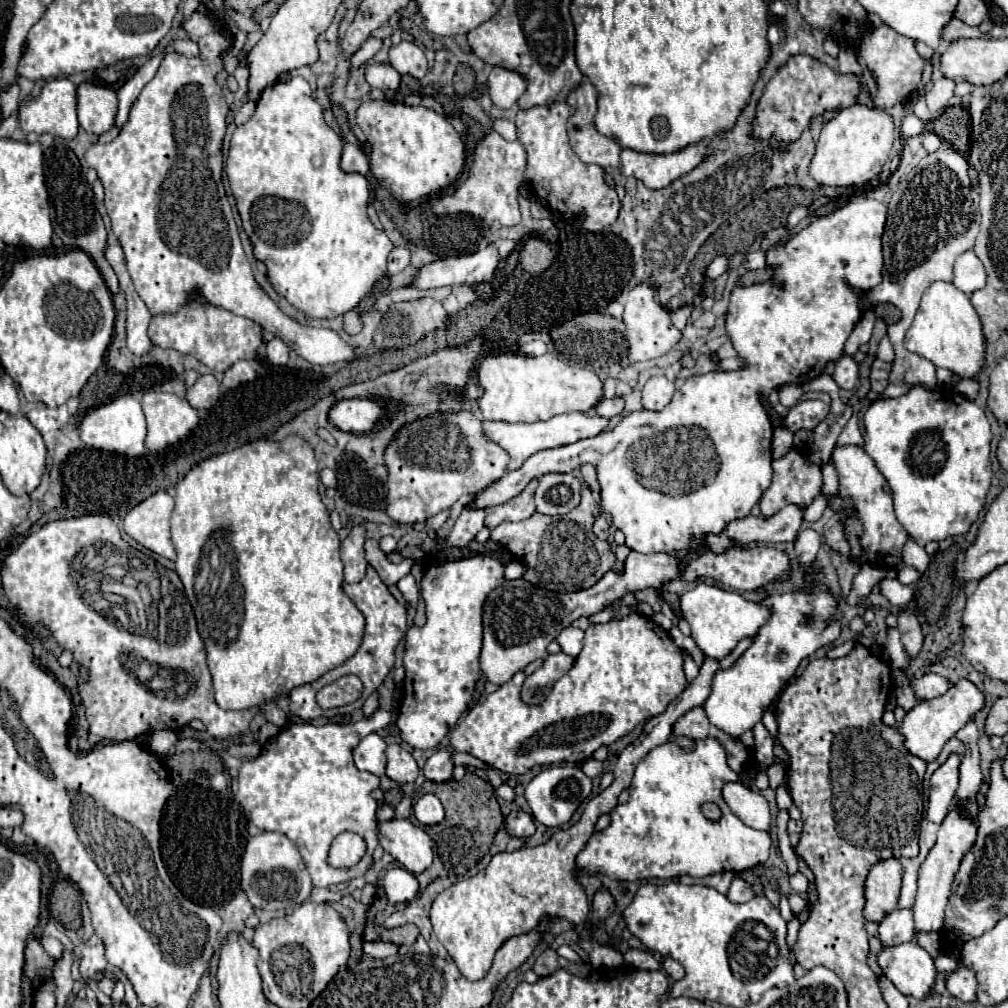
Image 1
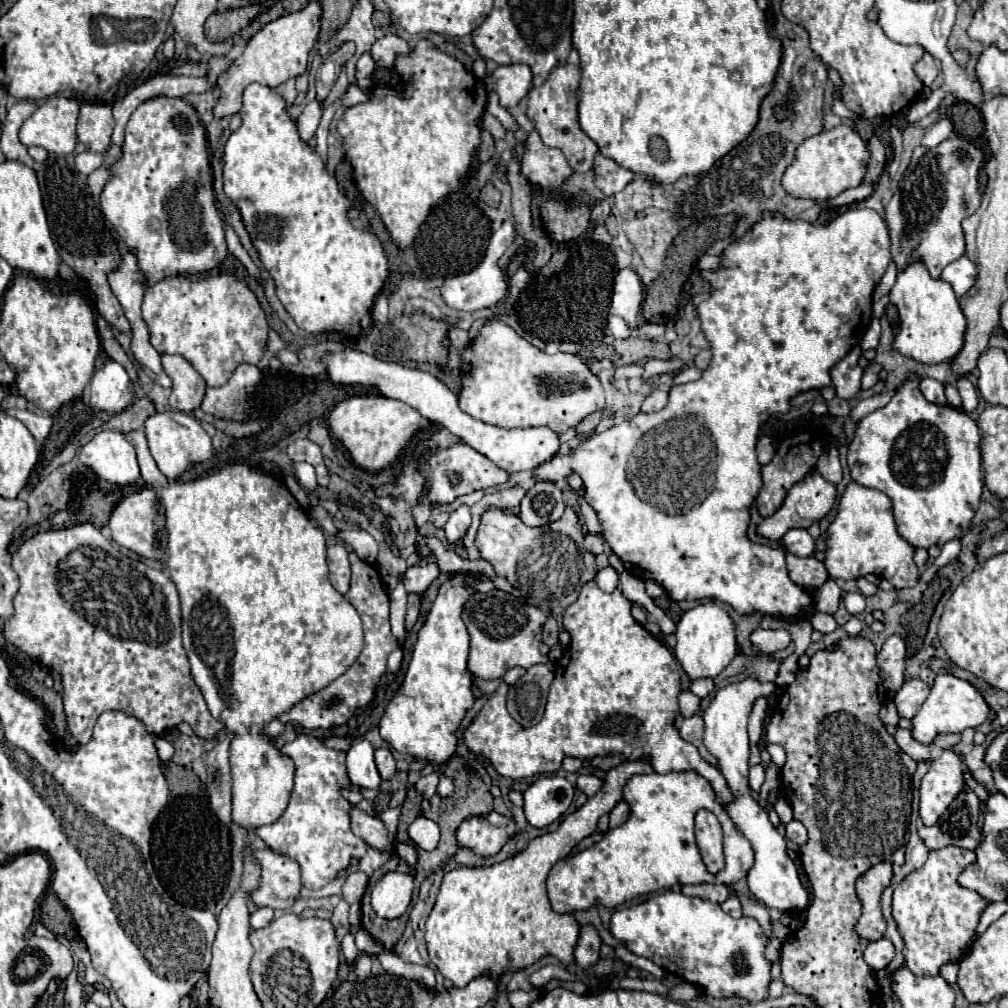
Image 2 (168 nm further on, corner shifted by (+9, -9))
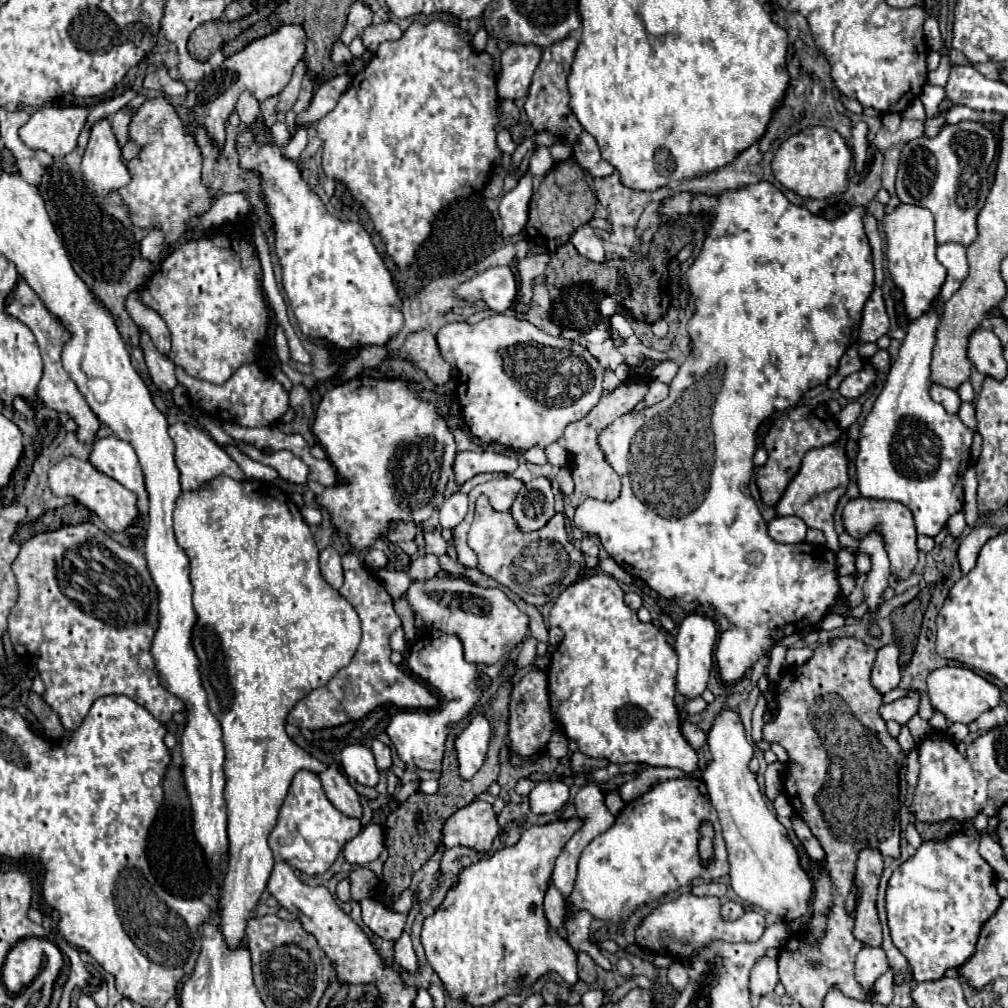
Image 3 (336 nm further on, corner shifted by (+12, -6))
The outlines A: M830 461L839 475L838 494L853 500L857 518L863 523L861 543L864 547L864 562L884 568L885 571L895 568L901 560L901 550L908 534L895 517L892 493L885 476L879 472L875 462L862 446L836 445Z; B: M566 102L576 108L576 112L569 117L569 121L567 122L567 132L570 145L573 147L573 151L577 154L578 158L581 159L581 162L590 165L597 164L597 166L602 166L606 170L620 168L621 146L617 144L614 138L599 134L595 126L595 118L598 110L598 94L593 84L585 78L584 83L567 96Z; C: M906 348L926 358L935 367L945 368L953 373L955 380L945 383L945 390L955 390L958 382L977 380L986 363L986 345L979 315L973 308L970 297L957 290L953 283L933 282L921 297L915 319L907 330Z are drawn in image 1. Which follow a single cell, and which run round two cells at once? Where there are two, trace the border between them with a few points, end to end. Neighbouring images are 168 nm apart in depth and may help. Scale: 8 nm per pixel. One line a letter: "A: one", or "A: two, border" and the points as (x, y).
A: one
B: one
C: one

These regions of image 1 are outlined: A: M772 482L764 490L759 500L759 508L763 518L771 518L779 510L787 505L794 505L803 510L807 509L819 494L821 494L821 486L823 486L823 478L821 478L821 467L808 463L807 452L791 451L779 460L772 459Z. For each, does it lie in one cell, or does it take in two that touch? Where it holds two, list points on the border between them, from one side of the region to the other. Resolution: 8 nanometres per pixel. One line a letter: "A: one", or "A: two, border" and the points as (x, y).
A: one

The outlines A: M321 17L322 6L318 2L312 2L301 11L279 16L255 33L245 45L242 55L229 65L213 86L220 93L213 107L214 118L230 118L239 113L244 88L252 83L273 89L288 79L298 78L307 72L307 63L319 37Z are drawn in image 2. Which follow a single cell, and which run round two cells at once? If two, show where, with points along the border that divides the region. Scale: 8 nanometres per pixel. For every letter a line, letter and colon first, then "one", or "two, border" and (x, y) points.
A: one

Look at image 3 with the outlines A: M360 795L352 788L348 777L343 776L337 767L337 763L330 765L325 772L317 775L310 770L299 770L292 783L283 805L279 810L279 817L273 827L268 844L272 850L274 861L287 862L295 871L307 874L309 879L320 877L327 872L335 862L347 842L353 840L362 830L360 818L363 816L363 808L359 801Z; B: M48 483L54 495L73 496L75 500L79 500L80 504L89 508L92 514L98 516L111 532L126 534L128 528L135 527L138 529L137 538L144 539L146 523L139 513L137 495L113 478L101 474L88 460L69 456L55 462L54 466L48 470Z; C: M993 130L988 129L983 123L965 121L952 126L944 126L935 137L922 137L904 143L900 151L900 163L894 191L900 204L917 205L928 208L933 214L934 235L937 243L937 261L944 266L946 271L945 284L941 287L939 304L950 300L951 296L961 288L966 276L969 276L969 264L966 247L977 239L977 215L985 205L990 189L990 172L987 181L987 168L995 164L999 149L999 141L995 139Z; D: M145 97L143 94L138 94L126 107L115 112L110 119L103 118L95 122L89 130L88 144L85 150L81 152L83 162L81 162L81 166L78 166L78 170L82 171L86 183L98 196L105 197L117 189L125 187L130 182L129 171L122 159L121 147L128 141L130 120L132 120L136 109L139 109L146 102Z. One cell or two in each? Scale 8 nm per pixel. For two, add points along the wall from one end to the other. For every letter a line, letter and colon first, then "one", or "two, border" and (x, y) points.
A: two, border (318, 775), (326, 797), (342, 813), (358, 819)
B: one
C: two, border (937, 245), (952, 241), (960, 243), (965, 247)
D: two, border (110, 119), (111, 130), (120, 147)

